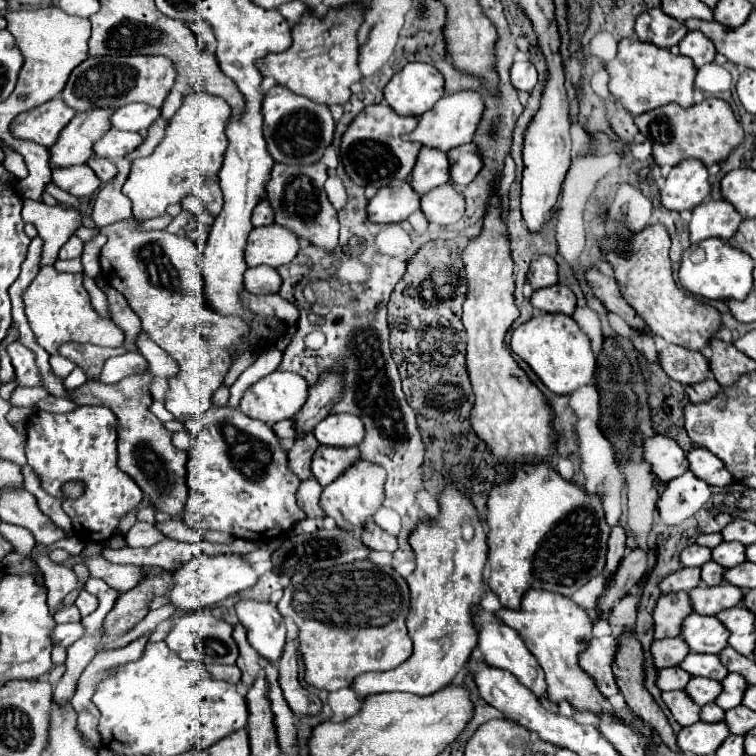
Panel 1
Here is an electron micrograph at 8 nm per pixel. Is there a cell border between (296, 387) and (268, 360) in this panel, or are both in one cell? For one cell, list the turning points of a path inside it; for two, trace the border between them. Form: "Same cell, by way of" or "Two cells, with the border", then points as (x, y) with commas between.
Two cells, with the border (239, 407), (244, 392), (252, 384), (278, 369)

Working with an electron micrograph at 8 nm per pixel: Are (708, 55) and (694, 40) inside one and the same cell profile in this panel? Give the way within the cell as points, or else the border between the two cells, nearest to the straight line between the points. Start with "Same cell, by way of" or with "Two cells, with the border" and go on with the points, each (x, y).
Same cell, by way of (709, 52)

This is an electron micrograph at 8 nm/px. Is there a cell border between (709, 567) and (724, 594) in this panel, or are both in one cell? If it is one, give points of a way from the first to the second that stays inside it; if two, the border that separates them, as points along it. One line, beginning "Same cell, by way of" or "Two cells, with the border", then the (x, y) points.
Two cells, with the border (701, 585), (709, 587), (718, 586), (718, 584), (721, 584), (723, 581)

